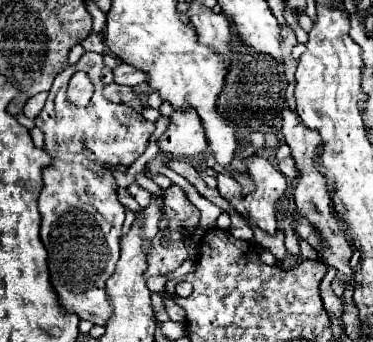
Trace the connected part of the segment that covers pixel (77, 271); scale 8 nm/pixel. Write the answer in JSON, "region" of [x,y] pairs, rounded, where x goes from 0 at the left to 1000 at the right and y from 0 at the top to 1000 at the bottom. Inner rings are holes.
{"region":[[[225,155],[204,190],[161,208],[113,330],[91,348],[97,371],[123,395],[118,442],[139,459],[139,477],[113,506],[118,547],[102,576],[102,617],[113,629],[107,699],[129,734],[134,827],[166,904],[252,950],[279,950],[306,915],[284,863],[284,816],[306,798],[322,746],[316,705],[327,687],[332,605],[311,576],[316,541],[300,494],[359,477],[386,447],[413,383],[413,360],[386,348],[381,330],[322,301],[295,301],[273,278],[273,202],[273,155]],[[204,208],[231,208],[257,254],[236,313],[204,313],[177,284],[182,237]]]}

